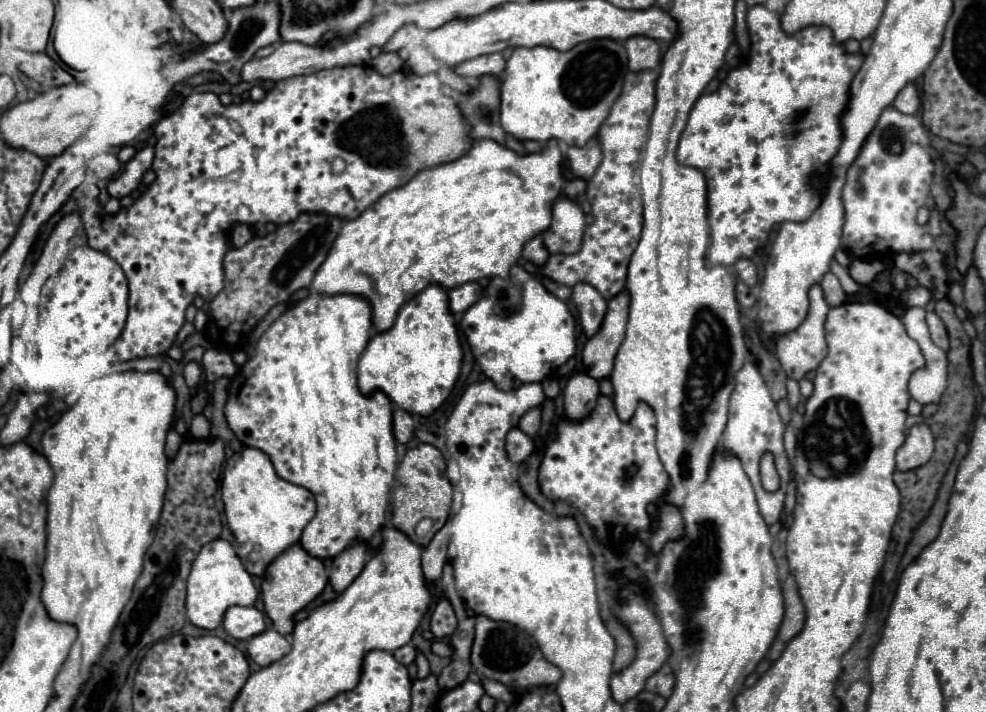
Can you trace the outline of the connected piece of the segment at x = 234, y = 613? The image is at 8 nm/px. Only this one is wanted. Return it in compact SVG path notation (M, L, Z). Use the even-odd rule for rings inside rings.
M231 606L225 614L223 620L223 628L237 640L247 640L255 634L261 634L263 630L267 630L265 624L265 616L261 610L257 610L255 606Z

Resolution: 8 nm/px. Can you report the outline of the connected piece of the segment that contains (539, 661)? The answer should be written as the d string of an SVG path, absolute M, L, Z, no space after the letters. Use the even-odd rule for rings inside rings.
M479 616L475 622L475 640L471 646L471 666L485 678L497 680L505 686L555 686L561 678L561 670L547 662L533 640L525 630L519 630L507 622L493 622L485 616Z

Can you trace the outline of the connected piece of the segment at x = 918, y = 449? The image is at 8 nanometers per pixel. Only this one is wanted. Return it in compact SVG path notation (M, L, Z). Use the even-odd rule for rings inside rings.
M925 422L915 424L909 430L903 446L897 450L897 470L913 470L927 464L933 456L933 444L935 440L929 426Z

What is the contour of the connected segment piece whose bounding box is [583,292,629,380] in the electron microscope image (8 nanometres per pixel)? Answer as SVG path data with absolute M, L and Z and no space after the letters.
M627 292L611 298L601 330L591 340L587 340L583 348L583 370L595 380L611 376L615 354L625 338L623 330L627 324L627 306Z

